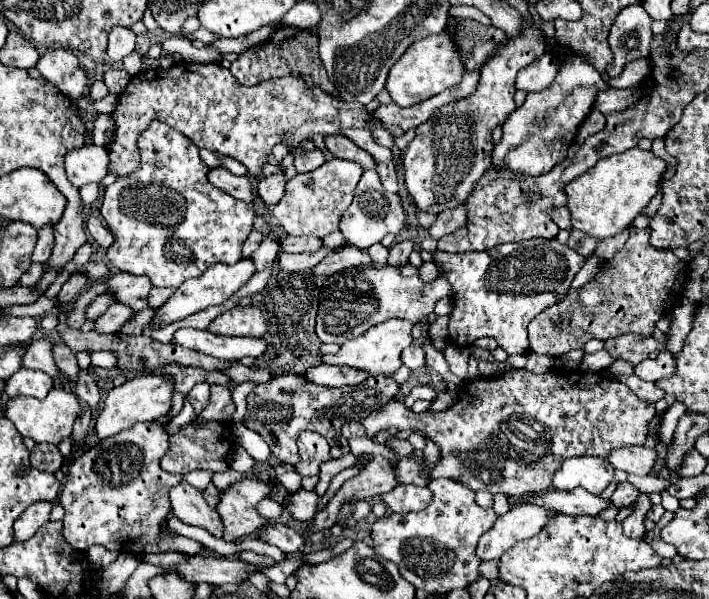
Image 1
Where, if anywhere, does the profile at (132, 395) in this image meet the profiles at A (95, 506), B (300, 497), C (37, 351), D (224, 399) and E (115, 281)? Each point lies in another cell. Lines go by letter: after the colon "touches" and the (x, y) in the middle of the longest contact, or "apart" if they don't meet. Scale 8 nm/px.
A: touches (133, 425)
B: apart
C: apart
D: apart
E: apart

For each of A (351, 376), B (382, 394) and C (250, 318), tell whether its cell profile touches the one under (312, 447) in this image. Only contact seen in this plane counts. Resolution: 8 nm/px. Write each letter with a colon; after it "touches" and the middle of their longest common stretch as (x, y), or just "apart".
A: apart
B: touches (315, 432)
C: apart

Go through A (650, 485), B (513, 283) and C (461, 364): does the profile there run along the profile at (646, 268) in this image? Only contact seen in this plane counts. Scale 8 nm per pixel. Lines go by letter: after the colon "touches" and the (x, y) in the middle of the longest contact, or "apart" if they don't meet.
A: apart
B: touches (538, 314)
C: apart

